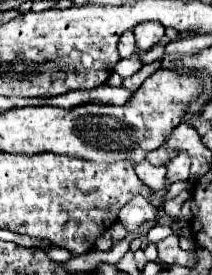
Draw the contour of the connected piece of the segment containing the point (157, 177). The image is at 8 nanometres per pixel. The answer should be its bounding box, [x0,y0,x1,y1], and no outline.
[135,160,165,190]

